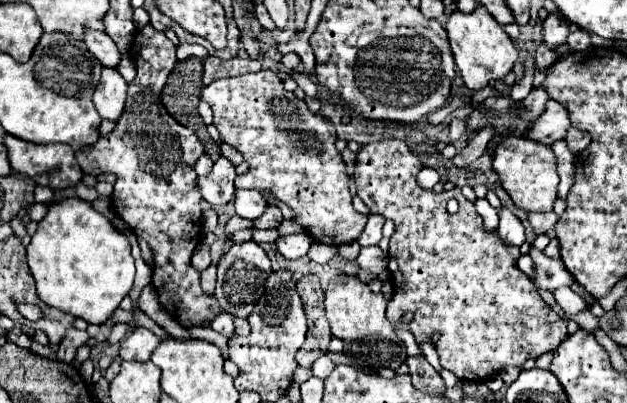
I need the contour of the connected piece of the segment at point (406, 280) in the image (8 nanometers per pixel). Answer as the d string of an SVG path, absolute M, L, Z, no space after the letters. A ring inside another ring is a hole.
M377 140L361 146L357 152L357 196L371 212L395 222L395 232L389 244L393 300L387 304L387 320L397 326L401 324L401 318L411 312L413 320L407 322L407 326L419 344L431 344L433 334L439 334L439 340L433 346L439 354L441 366L453 372L461 382L485 382L507 366L523 366L527 358L537 358L543 352L555 350L567 334L567 322L561 318L547 322L551 308L539 296L535 282L517 268L517 260L521 256L519 246L505 244L497 230L485 230L473 202L465 200L459 188L441 194L421 188L417 184L421 168L423 164L409 150L405 140ZM449 198L459 200L457 214L447 212Z

